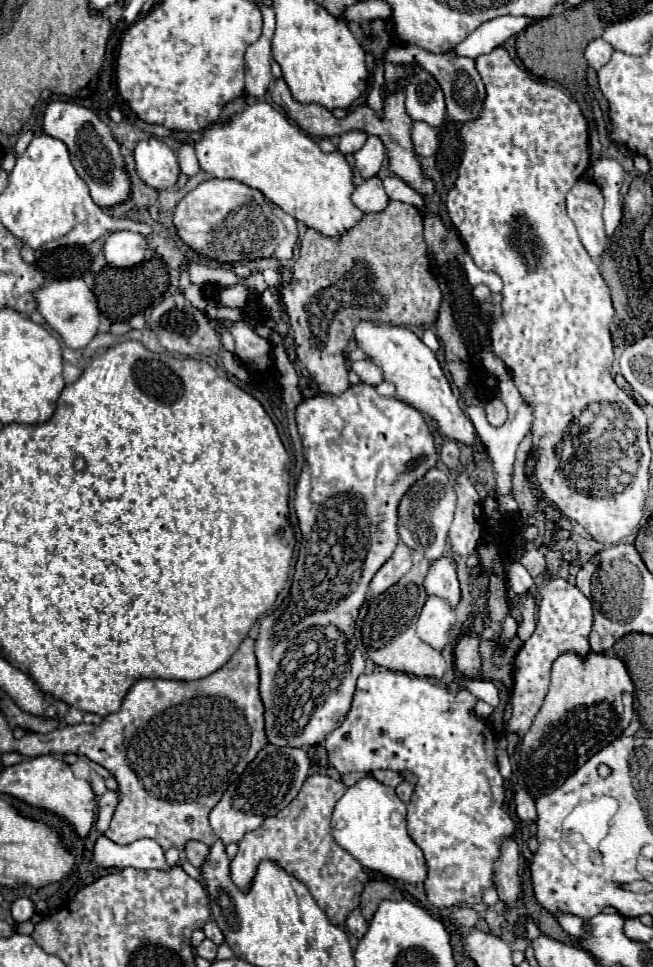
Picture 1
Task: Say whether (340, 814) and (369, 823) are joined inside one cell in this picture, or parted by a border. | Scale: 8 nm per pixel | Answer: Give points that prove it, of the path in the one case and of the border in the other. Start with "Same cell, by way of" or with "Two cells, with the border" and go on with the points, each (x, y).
Same cell, by way of (351, 819)

